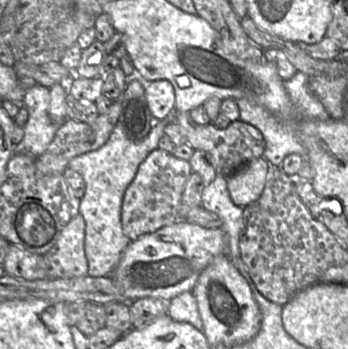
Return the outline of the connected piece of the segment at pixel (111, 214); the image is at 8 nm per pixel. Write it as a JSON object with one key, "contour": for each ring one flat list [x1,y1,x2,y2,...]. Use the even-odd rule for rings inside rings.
{"contour":[[175,114,155,121,148,135,140,141,130,140,117,123,107,142,95,151,74,157,68,164,85,181,85,193,80,200,79,213,85,221,84,251,88,262,90,277,111,277,117,268,121,256,130,243,125,236,121,223,121,207,125,190,133,181,139,165,158,148,164,128,169,122,175,122]]}

